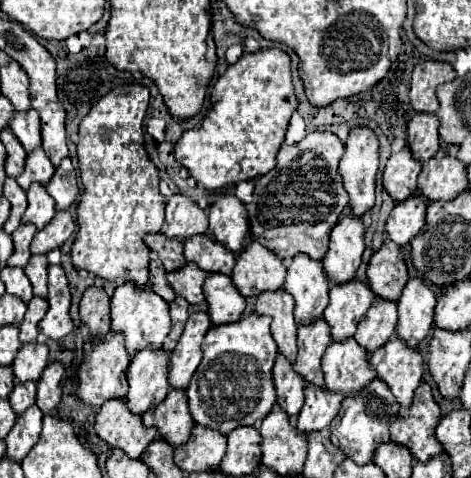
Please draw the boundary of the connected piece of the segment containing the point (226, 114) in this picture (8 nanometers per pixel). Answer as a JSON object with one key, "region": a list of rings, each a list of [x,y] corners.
{"region":[[[261,50],[255,54],[243,54],[227,72],[217,80],[211,92],[211,108],[199,126],[187,130],[175,144],[175,158],[189,170],[189,176],[203,184],[207,190],[217,190],[241,180],[253,180],[275,168],[275,156],[283,144],[287,124],[297,108],[297,96],[291,84],[291,62],[281,50]]]}

